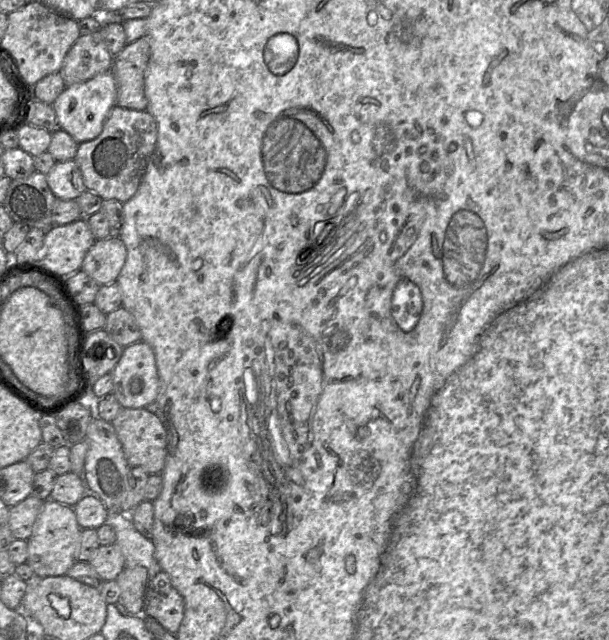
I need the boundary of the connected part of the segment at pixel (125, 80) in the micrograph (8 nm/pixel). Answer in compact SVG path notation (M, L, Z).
M147 35L135 40L118 53L111 71L117 82L116 105L132 110L145 111L148 107L144 91L144 73L151 53Z

